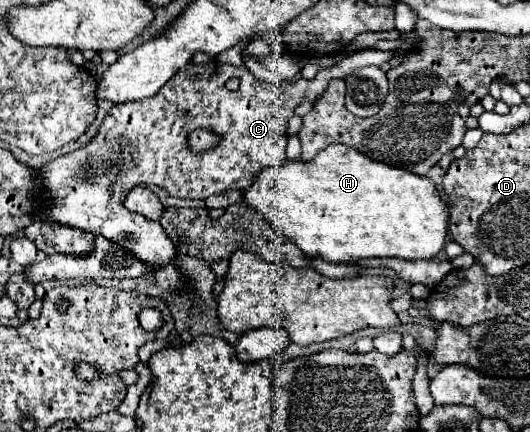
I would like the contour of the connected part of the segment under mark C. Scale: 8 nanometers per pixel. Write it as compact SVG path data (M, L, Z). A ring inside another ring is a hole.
M367 48L343 56L331 68L319 70L313 80L299 78L297 82L285 84L257 80L243 66L221 64L219 74L217 62L189 62L155 96L115 104L89 144L55 158L37 170L45 202L37 212L33 212L33 220L49 220L53 224L67 224L83 232L101 234L107 240L129 248L137 258L153 266L161 288L177 292L185 280L173 266L175 246L159 224L141 214L129 212L123 206L131 188L139 184L153 184L175 198L201 200L227 190L247 190L261 168L285 162L287 120L303 98L315 102L321 92L325 92L329 80L347 78L349 72L357 68L371 64L381 66L387 60L391 60L391 52ZM229 78L241 80L237 90L225 88ZM199 128L215 132L219 136L219 144L195 154L187 142L189 134Z

